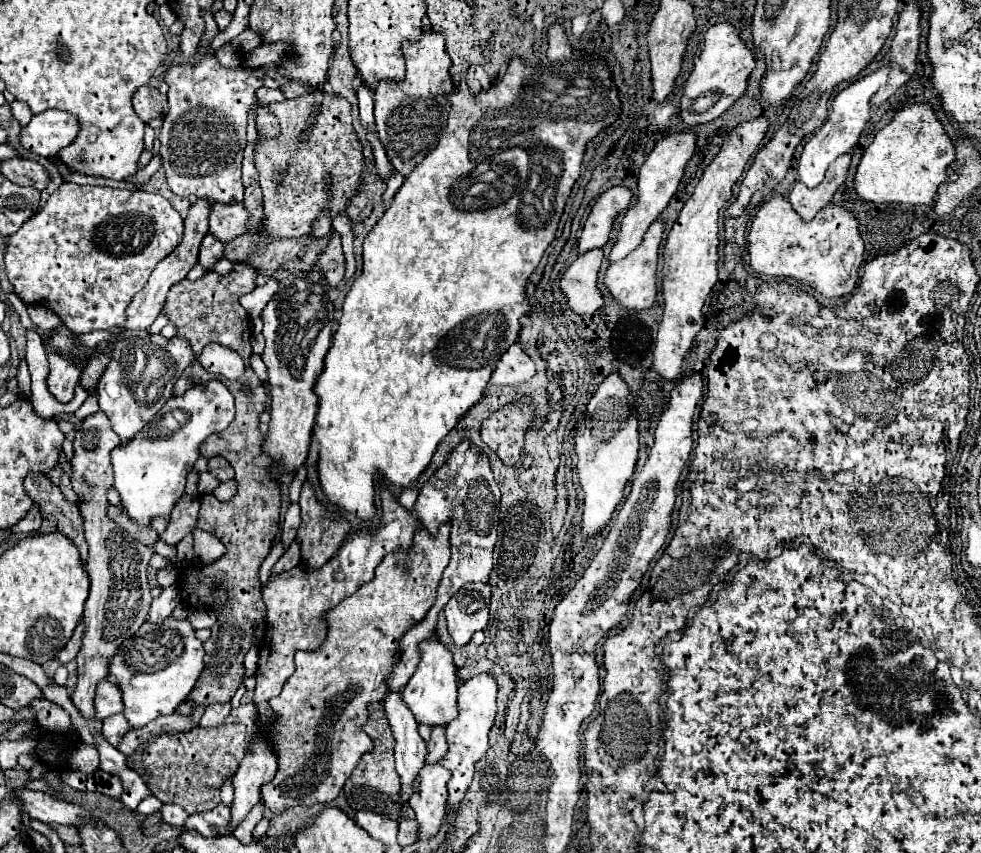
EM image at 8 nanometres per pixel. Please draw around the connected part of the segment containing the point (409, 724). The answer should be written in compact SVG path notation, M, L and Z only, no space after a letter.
M388 692L384 708L396 740L396 772L402 778L402 798L408 800L412 794L412 782L426 762L426 742L418 734L418 722L402 702L400 692Z

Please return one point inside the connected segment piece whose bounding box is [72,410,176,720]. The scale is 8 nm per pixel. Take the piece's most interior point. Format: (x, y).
(119, 598)

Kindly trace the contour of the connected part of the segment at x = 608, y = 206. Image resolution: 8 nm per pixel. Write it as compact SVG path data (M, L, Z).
M614 186L600 194L594 208L590 210L590 216L584 224L584 230L578 242L580 254L594 248L602 248L608 242L614 218L630 206L630 200L632 200L632 192L624 186Z

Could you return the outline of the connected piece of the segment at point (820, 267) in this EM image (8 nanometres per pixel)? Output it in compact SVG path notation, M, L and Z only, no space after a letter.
M774 196L768 202L764 202L764 206L758 210L758 214L754 218L752 228L748 232L746 252L748 252L748 262L750 262L750 268L754 274L768 276L768 278L796 280L800 284L810 286L814 292L822 294L824 298L838 300L838 298L844 298L846 294L850 294L852 288L856 286L858 268L860 268L862 256L864 256L864 242L858 232L858 222L850 214L850 210L828 204L824 210L820 210L816 214L814 220L802 222L784 196Z

